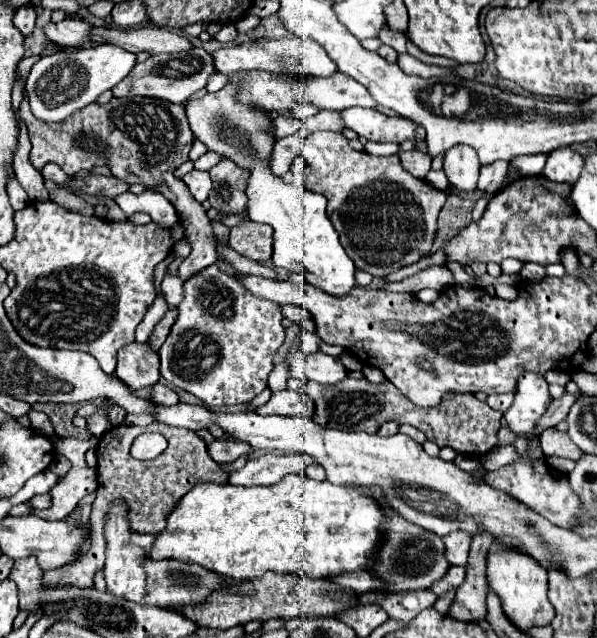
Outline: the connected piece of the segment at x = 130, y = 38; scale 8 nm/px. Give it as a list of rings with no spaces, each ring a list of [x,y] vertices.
[[[93,27],[93,41],[113,43],[131,53],[149,51],[153,55],[155,53],[177,53],[177,51],[185,51],[193,47],[187,41],[187,37],[167,31],[167,29],[159,29],[159,27],[141,27],[141,29],[131,29],[131,31]]]

